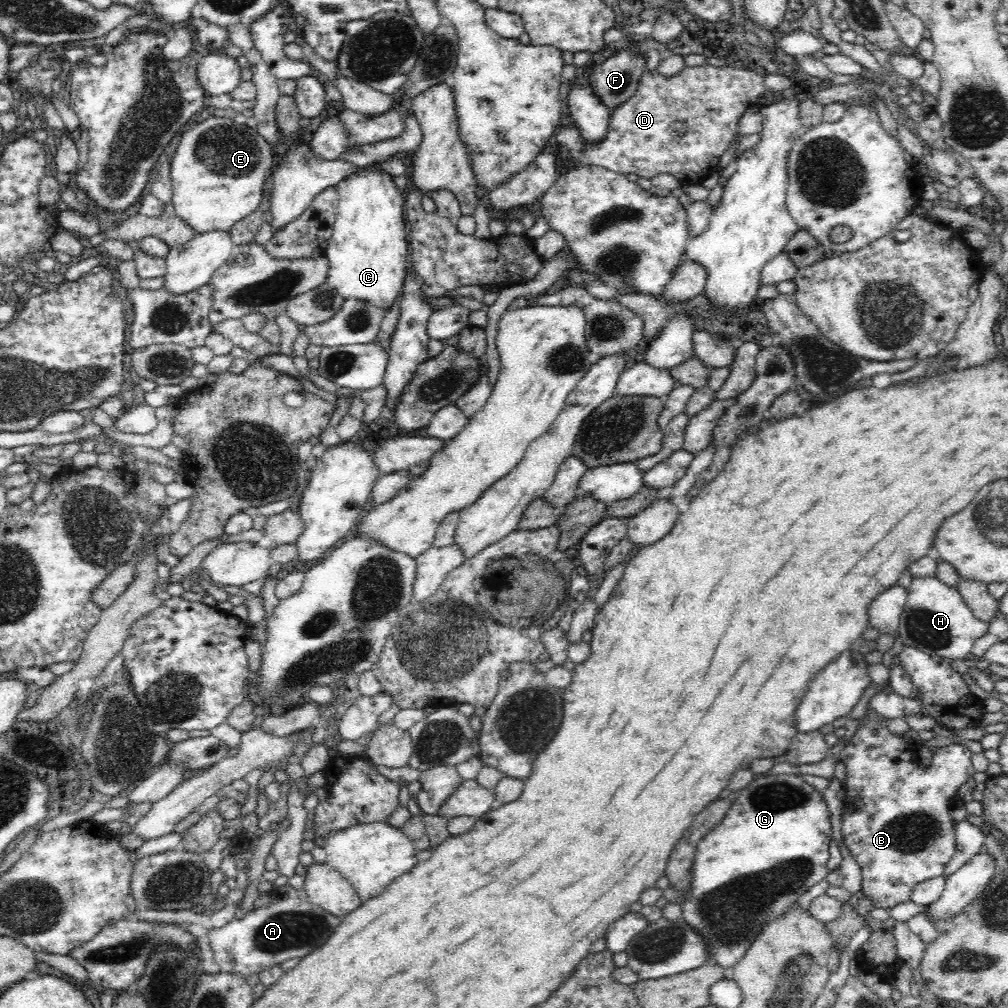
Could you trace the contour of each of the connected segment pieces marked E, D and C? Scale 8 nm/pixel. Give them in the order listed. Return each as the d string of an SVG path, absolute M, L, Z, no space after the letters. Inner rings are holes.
M211 116L194 123L192 129L182 133L178 147L170 160L172 198L176 213L196 234L222 230L230 232L236 222L246 218L258 208L268 171L273 170L277 156L273 147L260 135L256 127L237 125L233 118Z
M731 65L685 66L680 74L669 77L645 67L636 92L611 111L607 133L600 142L588 145L573 122L561 127L552 139L568 148L577 165L592 164L649 179L670 174L681 180L684 188L699 189L737 135L742 114L767 90L764 78L755 70Z
M380 163L362 167L357 173L347 176L335 187L338 191L338 208L334 221L334 232L328 240L325 256L330 269L324 283L340 294L343 300L364 300L377 308L390 310L402 293L408 267L409 245L404 224L405 194L396 188L394 179L380 167Z

